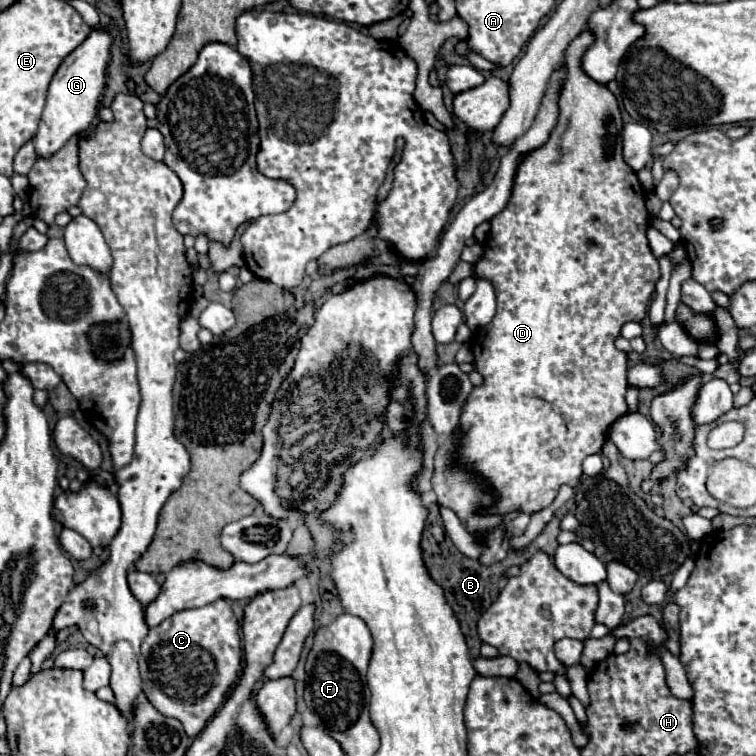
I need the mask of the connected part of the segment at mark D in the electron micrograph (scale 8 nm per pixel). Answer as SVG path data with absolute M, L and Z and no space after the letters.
M585 30L583 34L579 34L569 44L569 48L565 52L567 78L565 78L565 86L563 86L561 96L559 96L559 110L561 112L559 112L557 128L551 132L551 138L549 138L549 142L545 146L541 146L539 150L531 152L529 156L525 156L521 160L519 168L517 168L511 200L505 206L505 210L499 212L491 220L491 234L489 234L489 240L485 244L485 254L475 266L475 274L491 280L491 284L495 286L495 292L497 292L497 314L493 316L493 320L485 328L475 332L475 336L473 336L471 352L475 356L475 368L479 370L479 374L483 374L485 382L483 382L483 386L473 388L473 392L467 398L467 404L465 404L463 412L461 412L459 428L463 430L463 438L461 438L459 460L465 462L467 468L473 470L475 474L479 474L485 480L489 480L491 486L495 486L495 496L499 500L497 500L495 508L489 508L487 512L507 514L511 510L523 510L527 514L533 514L537 510L543 510L545 506L549 506L555 500L559 486L563 486L563 484L577 486L579 484L583 458L589 456L589 454L601 452L601 446L605 442L607 430L611 428L611 424L621 414L627 412L627 402L625 402L625 392L627 392L627 354L617 350L613 342L615 342L615 338L619 338L621 326L625 322L643 320L643 316L647 314L647 304L651 300L655 284L657 284L659 276L661 276L659 260L653 256L653 252L649 248L649 242L647 242L647 236L645 236L647 226L649 226L649 214L647 214L647 208L645 208L645 190L643 190L641 182L637 180L637 174L625 164L623 154L621 154L623 122L621 122L621 112L619 112L617 100L607 90L607 86L597 84L595 80L591 80L581 70L581 56L591 46L591 42L593 42L593 34L589 34Z

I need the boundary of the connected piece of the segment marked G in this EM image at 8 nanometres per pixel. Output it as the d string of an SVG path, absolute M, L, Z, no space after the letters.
M91 30L89 38L75 48L59 66L47 92L47 104L41 114L39 132L35 134L35 150L39 158L49 158L61 150L67 140L83 132L95 118L95 106L105 84L105 66L111 56L111 36L103 30Z

